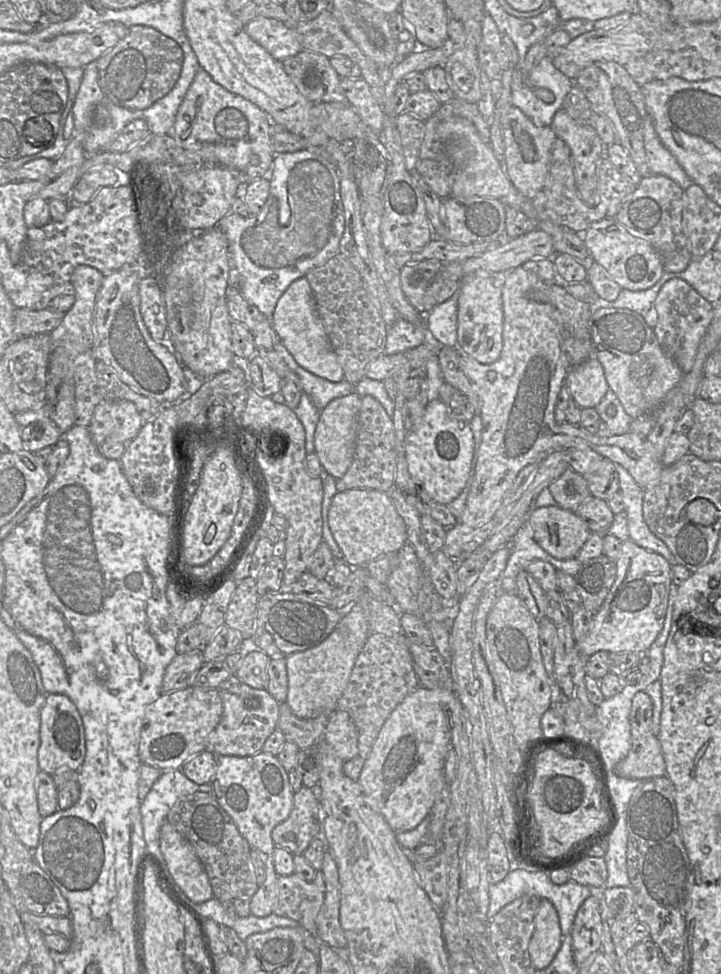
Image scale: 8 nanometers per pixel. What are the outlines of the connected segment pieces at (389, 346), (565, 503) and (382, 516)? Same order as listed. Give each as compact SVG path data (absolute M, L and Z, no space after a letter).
M423 316L423 324L420 325L415 325L406 320L397 318L395 322L388 328L386 335L385 349L383 353L390 355L418 347L429 337L430 333L425 325L424 316Z
M568 468L547 488L557 506L569 511L576 511L590 496L585 476Z
M366 488L338 492L331 500L327 522L343 560L351 567L365 566L383 555L397 552L407 543L405 523L387 492Z

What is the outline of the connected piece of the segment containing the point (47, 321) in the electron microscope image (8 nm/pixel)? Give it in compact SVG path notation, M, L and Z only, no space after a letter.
M50 308L42 310L16 309L14 312L14 332L18 337L49 333L63 320L64 312Z

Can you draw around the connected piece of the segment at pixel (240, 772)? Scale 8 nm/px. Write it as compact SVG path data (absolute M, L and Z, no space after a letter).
M264 752L245 757L217 756L217 770L210 784L212 794L251 848L265 855L266 879L250 898L250 912L256 917L268 916L277 905L279 877L274 867L273 853L276 845L271 833L289 817L294 803L295 792L290 785L288 771L276 756Z

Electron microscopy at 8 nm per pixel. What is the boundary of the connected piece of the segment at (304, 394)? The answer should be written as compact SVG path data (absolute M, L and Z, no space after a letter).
M270 320L263 321L257 325L252 330L252 333L254 336L256 354L264 358L279 374L282 379L280 391L284 396L284 404L294 411L304 426L305 449L307 454L314 452L314 433L319 421L320 411L335 398L346 396L354 392L360 396L370 395L382 404L390 416L393 415L393 401L389 397L383 381L363 377L355 384L344 379L338 382L332 382L299 366L289 351L279 341Z

